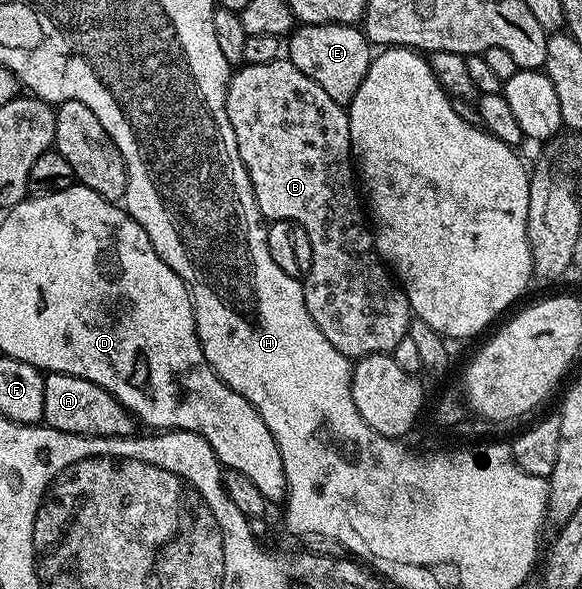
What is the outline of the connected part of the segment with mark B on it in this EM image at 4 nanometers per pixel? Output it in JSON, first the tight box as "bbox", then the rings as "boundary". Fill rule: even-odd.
{"bbox":[225,58,413,358],"boundary":[[[280,58],[264,64],[243,64],[227,83],[225,110],[229,114],[229,122],[233,126],[233,134],[237,138],[237,150],[241,154],[241,162],[249,174],[251,185],[255,191],[259,213],[264,218],[286,218],[297,222],[303,227],[305,234],[309,234],[309,246],[313,250],[313,258],[309,266],[309,274],[302,281],[302,286],[305,294],[305,306],[309,306],[309,314],[313,314],[313,322],[317,322],[321,334],[325,334],[325,338],[329,338],[329,342],[333,342],[333,346],[337,346],[337,350],[341,350],[341,354],[345,354],[348,358],[394,353],[397,342],[401,342],[401,338],[405,338],[411,331],[413,313],[411,304],[407,300],[407,293],[393,279],[388,265],[384,263],[379,251],[375,249],[375,237],[365,219],[365,204],[361,199],[360,189],[357,187],[357,172],[353,167],[351,155],[347,108],[333,102],[333,98],[329,98],[329,94],[325,94],[325,90],[321,90],[321,86],[317,86],[317,82],[313,82],[313,78],[309,78],[309,74],[301,74],[301,70],[297,70],[297,66],[293,66],[290,60]]]}

